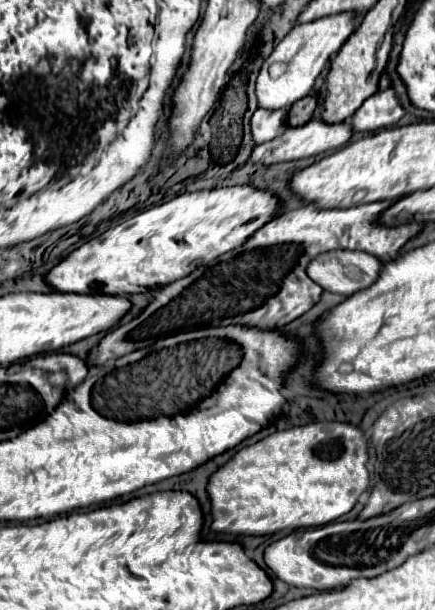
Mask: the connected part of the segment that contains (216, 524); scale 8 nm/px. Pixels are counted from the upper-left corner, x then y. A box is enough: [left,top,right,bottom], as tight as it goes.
[206,422,370,536]

